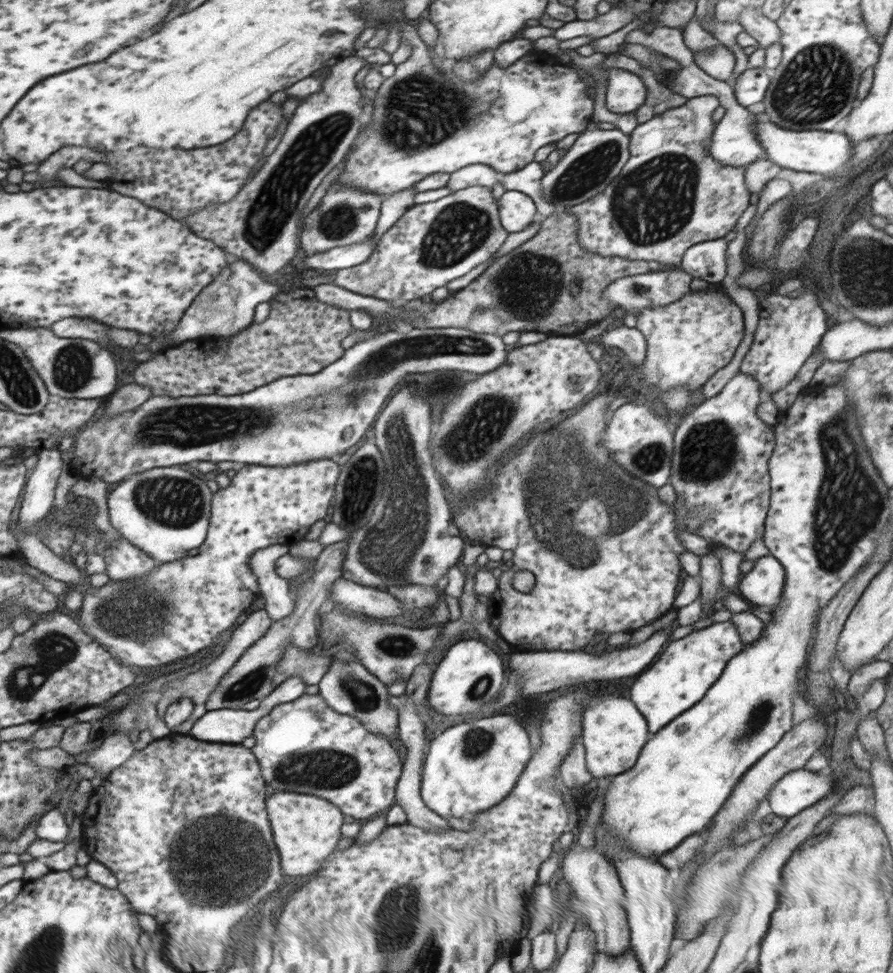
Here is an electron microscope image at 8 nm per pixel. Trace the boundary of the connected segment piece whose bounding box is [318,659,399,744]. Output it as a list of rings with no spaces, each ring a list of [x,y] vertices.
[[[334,659],[318,683],[319,695],[327,705],[340,714],[355,716],[375,735],[382,735],[394,744],[399,725],[399,714],[396,707],[389,703],[387,686],[374,676],[362,663]]]

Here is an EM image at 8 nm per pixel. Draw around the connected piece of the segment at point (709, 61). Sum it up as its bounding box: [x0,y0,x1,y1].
[694,42,736,80]

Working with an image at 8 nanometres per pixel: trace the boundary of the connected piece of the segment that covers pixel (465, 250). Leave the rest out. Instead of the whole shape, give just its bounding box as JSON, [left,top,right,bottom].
[332,186,508,304]

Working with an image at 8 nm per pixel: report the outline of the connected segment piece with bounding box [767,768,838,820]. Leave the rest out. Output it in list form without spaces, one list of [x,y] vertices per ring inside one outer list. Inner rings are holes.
[[[806,768],[796,769],[775,783],[767,799],[772,813],[788,820],[826,798],[836,790],[834,786],[838,786],[838,782],[831,774],[824,776]]]

